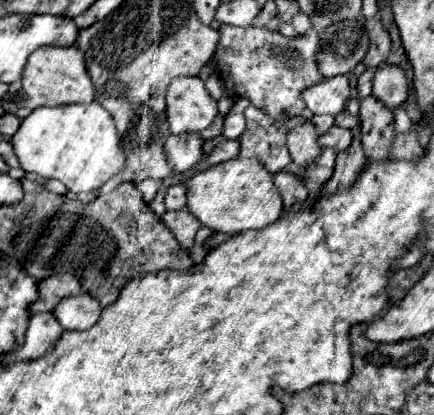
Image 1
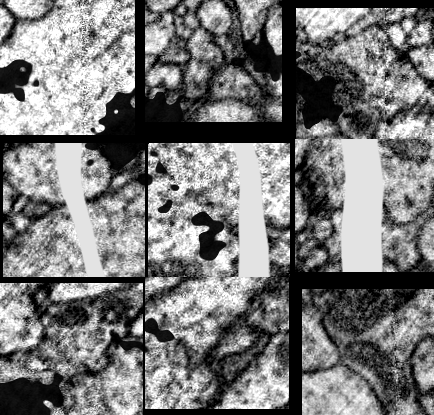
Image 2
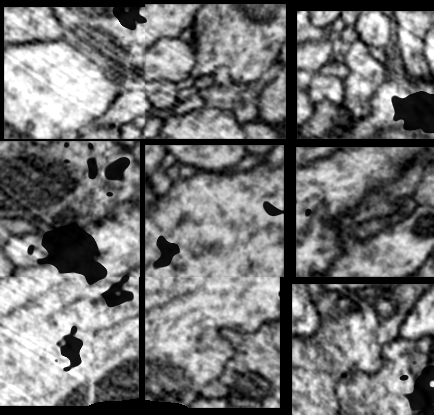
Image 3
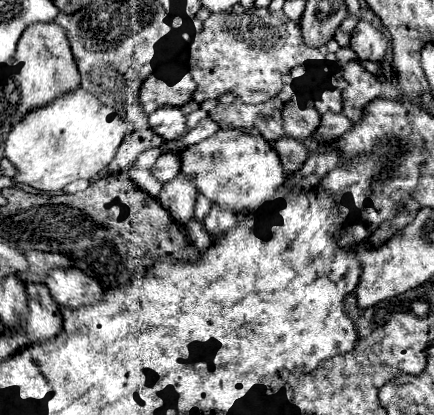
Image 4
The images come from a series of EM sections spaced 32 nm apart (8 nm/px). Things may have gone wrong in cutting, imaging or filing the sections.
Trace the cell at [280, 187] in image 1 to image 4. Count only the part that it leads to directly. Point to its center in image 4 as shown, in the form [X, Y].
[293, 152]

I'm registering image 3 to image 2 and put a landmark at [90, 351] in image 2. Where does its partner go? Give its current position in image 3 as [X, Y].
[366, 349]

